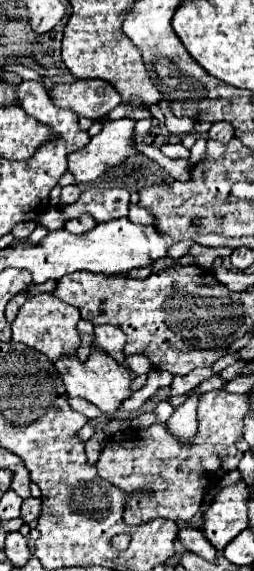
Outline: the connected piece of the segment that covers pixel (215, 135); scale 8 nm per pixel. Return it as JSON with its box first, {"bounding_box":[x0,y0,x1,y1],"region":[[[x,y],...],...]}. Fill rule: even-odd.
{"bounding_box":[208,123,234,143],"region":[[[212,123],[212,129],[208,131],[208,137],[220,143],[228,143],[234,137],[234,127],[228,123]]]}

